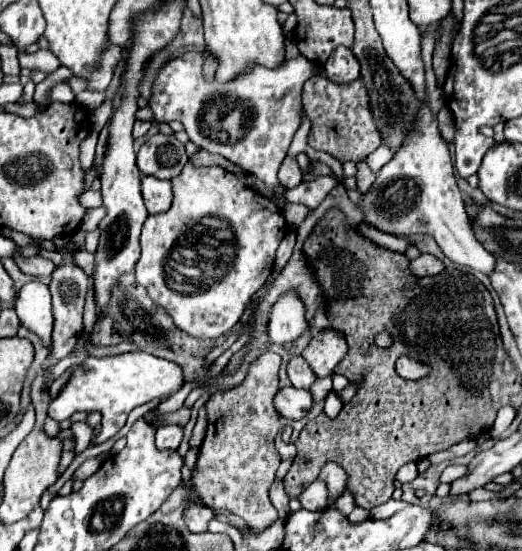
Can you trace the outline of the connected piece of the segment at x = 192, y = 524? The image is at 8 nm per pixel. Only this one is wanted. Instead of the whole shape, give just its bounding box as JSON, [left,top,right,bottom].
[184,503,229,533]

